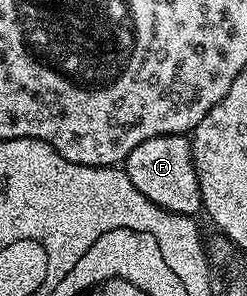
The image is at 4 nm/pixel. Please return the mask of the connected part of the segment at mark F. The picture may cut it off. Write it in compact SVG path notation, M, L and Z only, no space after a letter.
M188 134L160 135L139 141L139 145L135 145L135 149L131 149L126 157L123 170L131 185L135 185L135 189L139 189L147 201L176 215L196 216L202 210L193 144Z

